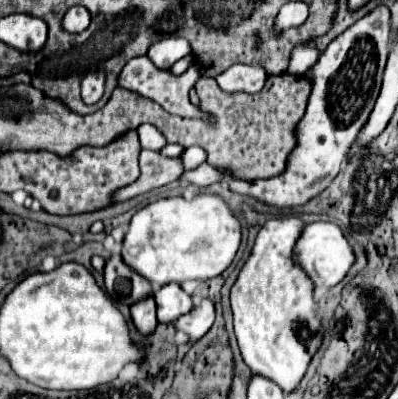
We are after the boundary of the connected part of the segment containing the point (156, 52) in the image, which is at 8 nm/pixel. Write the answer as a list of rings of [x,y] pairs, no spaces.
[[[169,37],[153,43],[149,47],[149,59],[159,67],[159,69],[169,69],[177,59],[191,55],[191,47],[185,39],[181,37]]]

